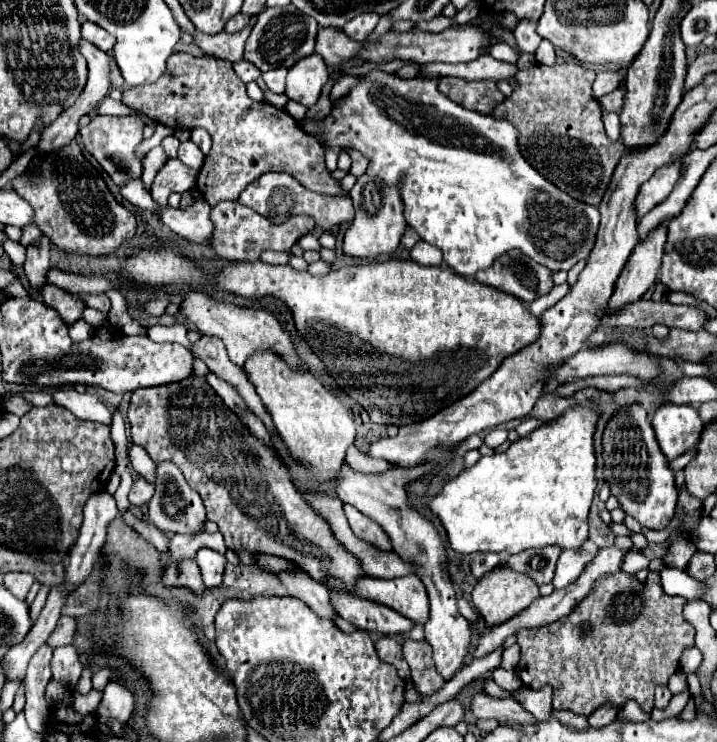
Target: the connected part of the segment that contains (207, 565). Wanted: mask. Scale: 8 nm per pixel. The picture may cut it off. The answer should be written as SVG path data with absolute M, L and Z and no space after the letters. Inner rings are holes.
M200 549L196 555L196 563L202 571L206 587L220 587L222 585L222 575L224 575L224 567L226 567L224 555L210 551L210 549Z

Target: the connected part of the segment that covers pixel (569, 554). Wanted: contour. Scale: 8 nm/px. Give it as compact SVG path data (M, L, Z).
M580 547L578 551L564 551L558 559L558 567L552 579L554 587L562 589L574 583L578 575L586 569L586 563L590 563L590 559L594 559L594 553L588 553L584 547Z

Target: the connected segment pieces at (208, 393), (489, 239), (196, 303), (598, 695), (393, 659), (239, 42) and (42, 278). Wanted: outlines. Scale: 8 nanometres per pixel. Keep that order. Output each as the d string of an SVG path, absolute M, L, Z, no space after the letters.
M200 377L134 391L128 421L132 441L142 445L156 465L170 461L180 467L188 485L202 497L208 519L218 523L226 547L238 553L242 565L254 565L258 555L286 557L302 565L316 581L350 593L358 579L368 577L358 559L334 537L330 523L296 491L276 453L258 443Z
M372 69L370 73L362 75L358 85L352 87L346 95L342 95L330 115L326 115L322 121L304 121L304 129L306 133L314 135L322 145L326 145L326 167L330 171L336 169L336 159L342 151L348 151L348 149L356 149L360 151L366 159L368 159L368 175L374 175L378 179L382 179L386 185L390 187L398 187L400 191L400 197L404 201L404 217L408 221L408 225L422 237L422 241L430 243L430 245L436 245L442 253L444 253L444 263L454 269L458 275L462 277L474 277L476 271L480 269L486 269L490 267L500 255L504 255L506 251L512 251L512 249L518 249L522 251L526 257L534 259L538 265L544 265L548 267L550 271L568 271L572 269L578 261L586 259L594 247L594 239L596 239L596 231L598 231L598 223L600 223L600 213L596 207L592 205L586 205L586 203L580 203L580 201L574 201L570 195L566 195L564 191L560 191L558 187L554 187L550 181L546 181L526 159L524 155L518 151L518 129L506 121L506 119L494 119L492 115L482 115L482 113L476 113L476 111L468 111L456 103L452 103L446 95L442 95L436 87L436 81L434 79L402 79L394 73L386 73L386 71L380 71L380 69Z
M188 293L180 305L180 315L186 321L190 321L200 333L220 337L228 349L232 363L238 367L242 367L244 361L256 351L272 351L272 353L284 357L292 369L296 369L300 373L308 371L308 365L300 359L300 355L294 349L290 333L280 325L280 321L274 315L270 315L266 311L236 307L230 303L218 303L210 297L206 297L204 293Z
M656 571L648 573L646 583L640 583L636 577L626 573L602 575L602 579L598 579L598 587L594 587L594 591L590 591L590 595L582 599L582 603L578 603L568 617L544 627L522 629L516 633L522 653L516 675L530 689L550 685L554 709L570 709L584 717L606 701L624 705L626 701L634 699L644 711L652 711L656 685L668 683L670 675L678 669L682 651L694 645L694 627L682 615L684 603L684 597L664 595L660 575Z
M382 637L376 641L376 651L378 651L378 657L384 661L384 663L390 663L398 669L398 675L408 681L410 679L410 669L408 669L408 663L404 661L402 657L402 645L394 639L388 639L388 637Z
M256 17L250 19L250 23L238 31L238 33L216 33L216 35L206 35L206 33L198 33L194 43L206 53L206 55L214 55L218 59L226 59L230 63L236 63L242 59L242 53L244 53L244 43L248 39L248 33L252 31L256 23Z
M44 235L42 243L28 247L28 253L26 253L24 275L26 275L26 281L32 289L32 293L36 293L36 295L40 295L44 285L48 285L48 281L46 281L46 275L50 269L48 249L50 249L50 239Z

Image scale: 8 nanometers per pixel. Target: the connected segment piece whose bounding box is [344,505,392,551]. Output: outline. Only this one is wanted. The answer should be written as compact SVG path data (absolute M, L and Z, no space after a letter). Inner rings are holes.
M344 505L344 511L346 511L346 517L348 517L350 529L352 529L352 533L354 533L358 539L362 539L362 541L378 547L380 551L392 551L390 537L382 531L382 527L380 527L378 523L374 523L370 517L362 515L362 513L360 513L356 507L352 507L352 505Z

